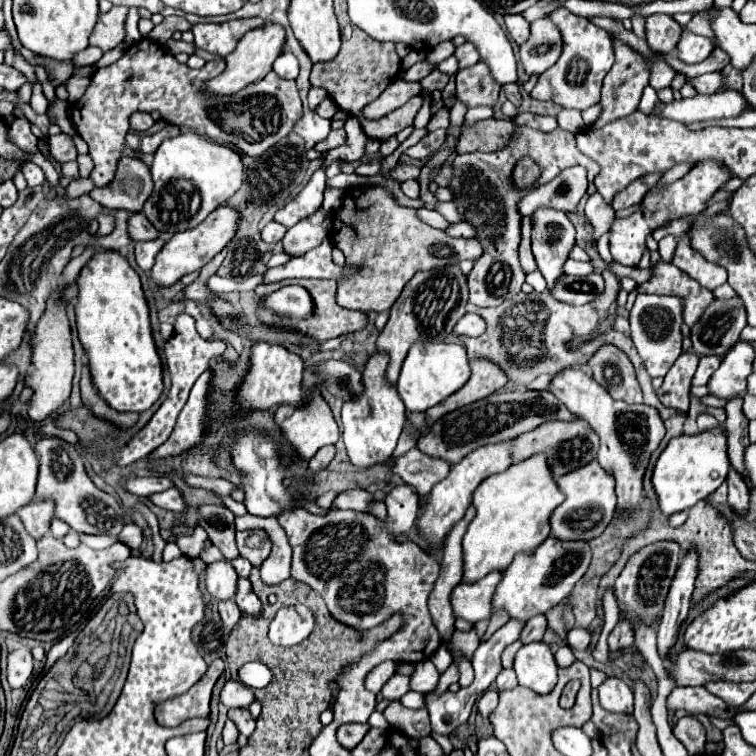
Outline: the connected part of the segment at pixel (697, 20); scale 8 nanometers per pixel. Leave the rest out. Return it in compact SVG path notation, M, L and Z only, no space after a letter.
M702 11L692 17L692 21L686 25L686 29L688 29L688 31L694 31L694 33L698 33L698 35L704 35L704 37L708 37L710 41L714 41L714 31L712 31L712 27L710 27L710 19L708 19L708 15L702 13Z

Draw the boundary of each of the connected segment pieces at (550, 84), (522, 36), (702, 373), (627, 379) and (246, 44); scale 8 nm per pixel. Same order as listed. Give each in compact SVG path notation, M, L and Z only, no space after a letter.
M564 7L556 9L550 15L550 19L562 31L564 51L562 51L562 57L558 59L558 63L554 67L550 67L550 71L546 71L538 77L536 87L530 91L530 97L538 99L538 101L554 101L556 105L560 105L564 109L586 111L588 107L592 107L600 101L602 79L614 65L612 37L604 29L592 25L588 19L574 15Z
M504 15L504 21L506 21L508 33L512 35L512 39L518 45L526 43L526 39L530 37L530 23L522 15Z
M716 355L702 357L702 359L700 359L700 365L698 365L696 373L694 373L692 385L708 385L708 381L710 381L712 373L718 369L720 361L722 361L722 359L720 359L720 357L716 357Z
M604 345L588 361L594 371L594 379L606 387L612 399L622 399L626 403L642 403L642 391L634 375L630 359L614 345Z
M266 23L260 29L254 29L254 31L246 33L242 37L242 41L238 43L238 47L226 57L224 73L218 75L216 79L212 79L210 83L206 83L206 87L210 91L214 91L216 95L232 95L234 91L240 91L242 87L246 87L250 83L256 83L258 79L264 79L266 73L272 71L272 63L282 53L284 43L286 43L286 31L278 23Z

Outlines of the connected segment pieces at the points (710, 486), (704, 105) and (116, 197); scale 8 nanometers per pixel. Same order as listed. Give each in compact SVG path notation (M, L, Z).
M714 427L696 435L674 437L658 457L652 475L652 483L660 499L662 513L672 515L694 507L698 501L706 499L724 483L728 471L730 471L730 459L728 459L724 427Z
M724 91L714 95L696 95L692 99L674 99L668 105L658 103L658 111L666 119L694 123L722 117L738 117L746 105L748 101L738 91Z
M122 159L118 163L116 179L110 187L90 191L90 197L104 209L124 209L128 213L142 213L146 199L152 193L152 177L148 165L140 159Z

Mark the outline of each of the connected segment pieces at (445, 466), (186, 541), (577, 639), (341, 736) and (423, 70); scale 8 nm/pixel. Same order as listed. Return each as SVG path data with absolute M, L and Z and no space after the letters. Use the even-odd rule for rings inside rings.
M416 447L396 459L392 473L402 477L402 481L418 491L418 495L428 495L436 483L440 483L450 471L450 463L438 457L424 455Z
M197 525L193 534L178 537L176 544L185 556L194 559L199 557L207 537L206 531Z
M574 627L574 629L570 629L570 633L568 633L568 643L570 643L574 649L588 649L590 643L592 643L592 637L590 637L590 633L588 633L586 629Z
M360 723L342 725L338 729L338 733L336 733L338 735L338 743L342 743L342 747L346 747L346 749L354 749L364 739L368 729L370 729L368 723L364 723L364 725L360 725Z
M422 59L422 61L414 63L414 65L404 73L404 79L406 79L406 81L420 81L420 79L426 77L430 71L432 71L432 65L430 65L426 59Z

